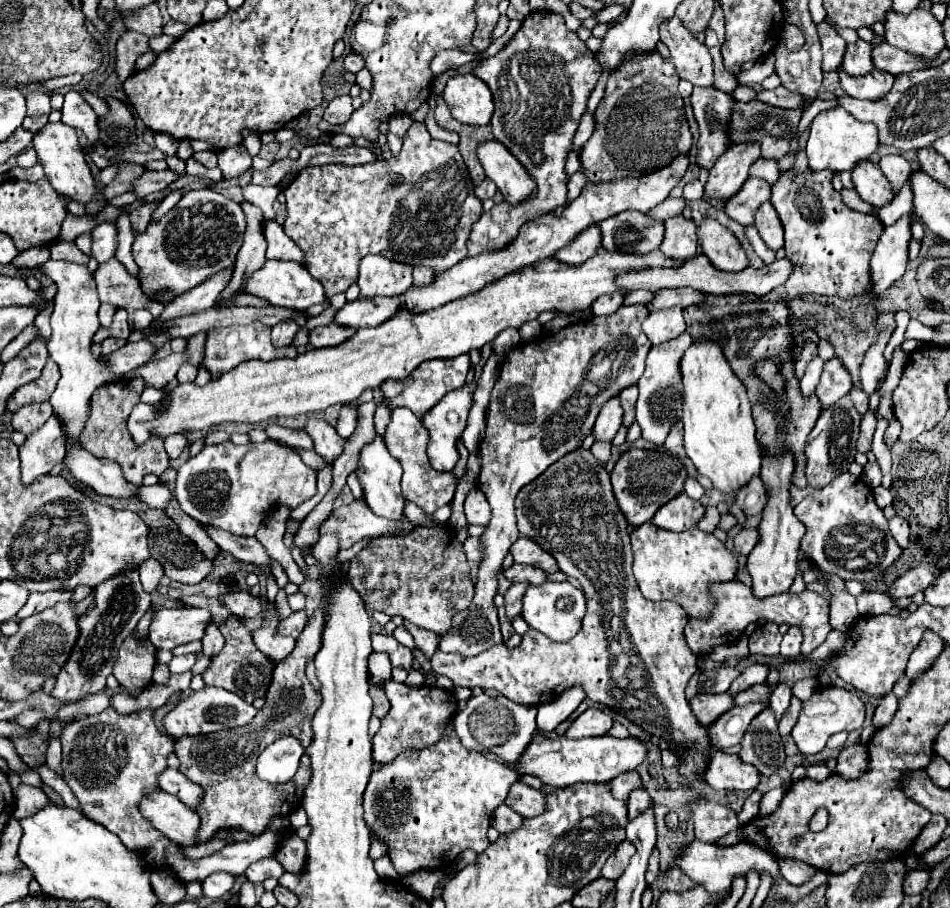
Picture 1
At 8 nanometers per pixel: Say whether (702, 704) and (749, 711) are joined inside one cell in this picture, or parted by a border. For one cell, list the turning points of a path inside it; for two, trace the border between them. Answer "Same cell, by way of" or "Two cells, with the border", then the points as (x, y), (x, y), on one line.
Two cells, with the border (708, 728), (723, 713), (732, 709), (734, 704)

